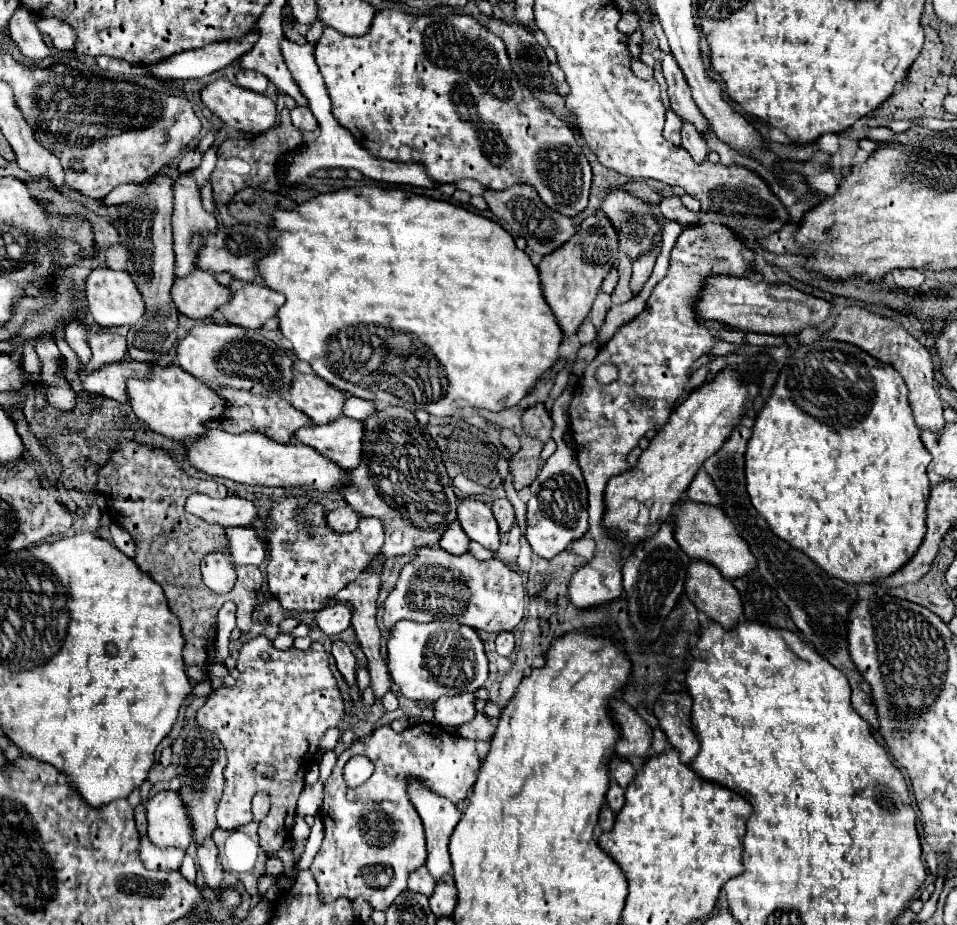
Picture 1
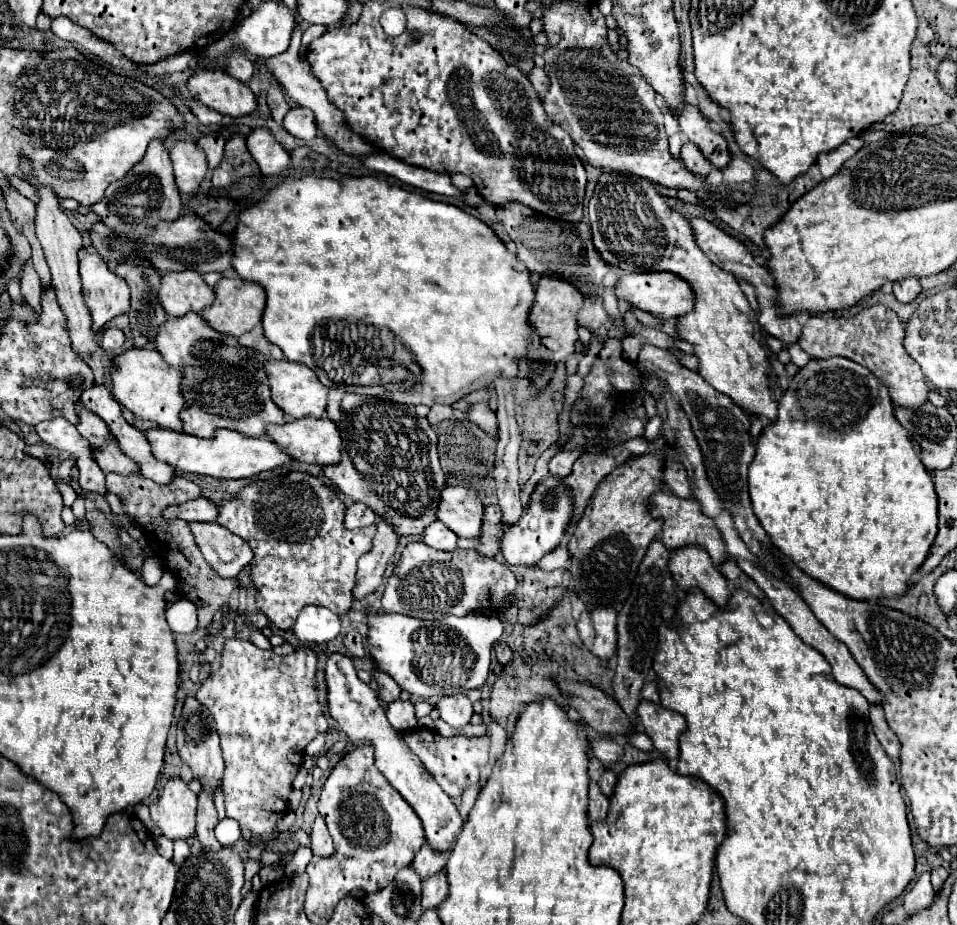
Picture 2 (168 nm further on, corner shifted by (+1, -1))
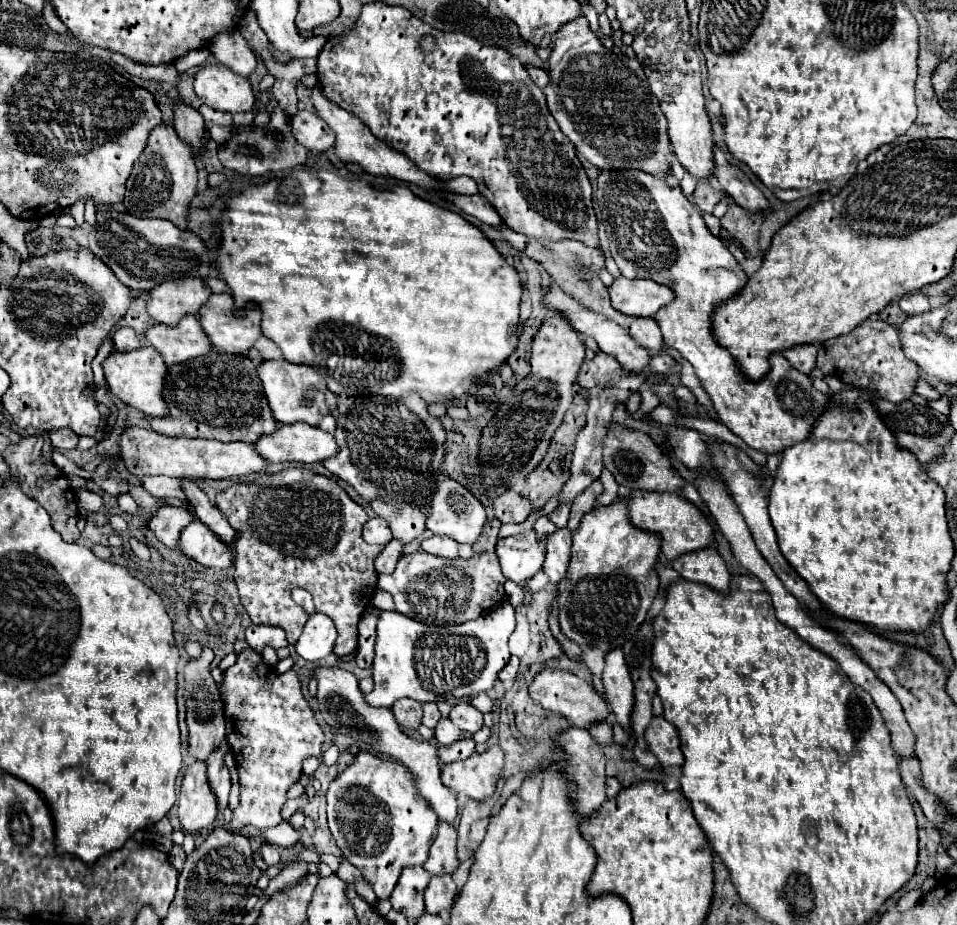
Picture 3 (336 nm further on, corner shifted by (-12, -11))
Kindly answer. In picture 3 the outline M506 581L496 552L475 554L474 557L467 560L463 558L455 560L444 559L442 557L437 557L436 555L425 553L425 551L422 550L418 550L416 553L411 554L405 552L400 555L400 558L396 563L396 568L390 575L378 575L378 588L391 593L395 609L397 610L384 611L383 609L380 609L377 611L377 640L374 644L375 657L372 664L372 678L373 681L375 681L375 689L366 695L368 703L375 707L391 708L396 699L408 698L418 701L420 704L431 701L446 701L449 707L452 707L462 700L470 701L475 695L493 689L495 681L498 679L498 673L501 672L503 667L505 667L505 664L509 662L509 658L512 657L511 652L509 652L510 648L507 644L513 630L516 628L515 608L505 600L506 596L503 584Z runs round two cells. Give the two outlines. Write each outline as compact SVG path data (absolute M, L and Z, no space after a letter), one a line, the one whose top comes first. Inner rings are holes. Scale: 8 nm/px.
M418 550L400 555L395 570L389 575L378 575L378 588L391 593L395 609L415 621L431 626L449 626L477 620L480 615L505 600L504 583L506 577L502 573L496 552L475 554L471 559L444 559Z
M507 601L496 604L492 609L480 615L477 620L449 626L431 626L401 615L396 611L377 611L375 657L372 666L372 678L375 689L366 695L368 703L375 707L393 706L396 699L408 698L420 704L431 701L446 701L449 707L462 700L470 701L475 695L493 689L498 673L512 657L507 645L516 628L515 608Z

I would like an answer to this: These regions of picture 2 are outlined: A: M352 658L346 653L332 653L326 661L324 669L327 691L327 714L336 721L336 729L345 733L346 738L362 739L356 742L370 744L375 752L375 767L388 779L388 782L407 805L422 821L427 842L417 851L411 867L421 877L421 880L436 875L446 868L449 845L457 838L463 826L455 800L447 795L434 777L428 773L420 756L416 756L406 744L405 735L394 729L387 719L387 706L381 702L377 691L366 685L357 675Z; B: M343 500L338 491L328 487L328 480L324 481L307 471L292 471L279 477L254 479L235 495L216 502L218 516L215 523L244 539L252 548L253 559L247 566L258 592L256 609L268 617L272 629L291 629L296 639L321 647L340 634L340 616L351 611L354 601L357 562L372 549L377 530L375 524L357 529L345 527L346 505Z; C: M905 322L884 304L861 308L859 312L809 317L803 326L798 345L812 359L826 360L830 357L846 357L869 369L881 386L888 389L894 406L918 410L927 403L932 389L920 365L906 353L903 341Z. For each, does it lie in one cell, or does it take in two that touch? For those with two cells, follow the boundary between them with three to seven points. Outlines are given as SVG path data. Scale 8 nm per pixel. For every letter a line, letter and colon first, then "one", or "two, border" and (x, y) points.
A: two, border (427, 841), (428, 845), (435, 852), (447, 855)
B: two, border (339, 616), (324, 606), (308, 604), (299, 611), (291, 628)
C: one

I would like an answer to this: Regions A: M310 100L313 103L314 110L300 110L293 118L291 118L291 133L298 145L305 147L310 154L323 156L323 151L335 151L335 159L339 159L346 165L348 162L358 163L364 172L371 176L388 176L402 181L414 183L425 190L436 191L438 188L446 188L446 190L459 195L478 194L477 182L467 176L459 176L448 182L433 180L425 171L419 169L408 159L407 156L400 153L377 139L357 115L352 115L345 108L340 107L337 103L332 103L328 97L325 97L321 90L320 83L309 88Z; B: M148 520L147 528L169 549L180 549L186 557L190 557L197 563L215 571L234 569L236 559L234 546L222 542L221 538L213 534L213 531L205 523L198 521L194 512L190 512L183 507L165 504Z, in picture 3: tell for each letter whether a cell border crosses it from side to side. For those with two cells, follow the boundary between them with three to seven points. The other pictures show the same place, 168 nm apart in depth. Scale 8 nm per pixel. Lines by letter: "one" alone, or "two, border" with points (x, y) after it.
A: two, border (313, 111), (332, 131), (334, 135), (332, 149)
B: two, border (197, 520), (192, 521), (181, 532), (179, 538), (180, 548)

